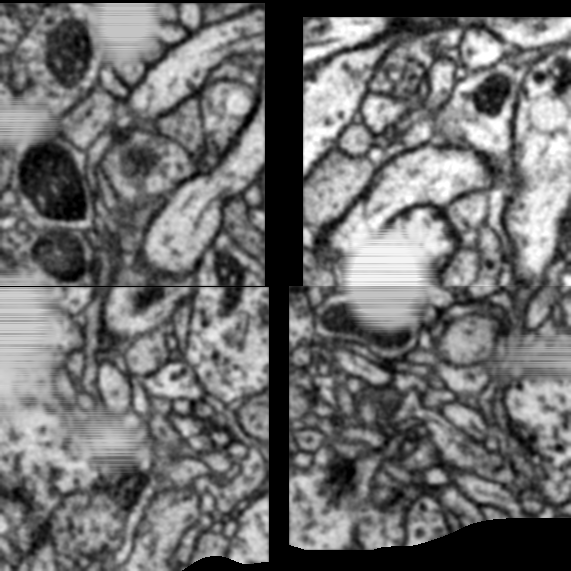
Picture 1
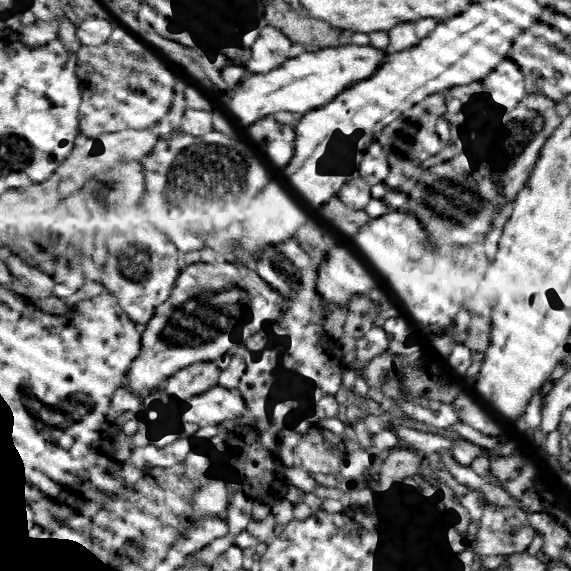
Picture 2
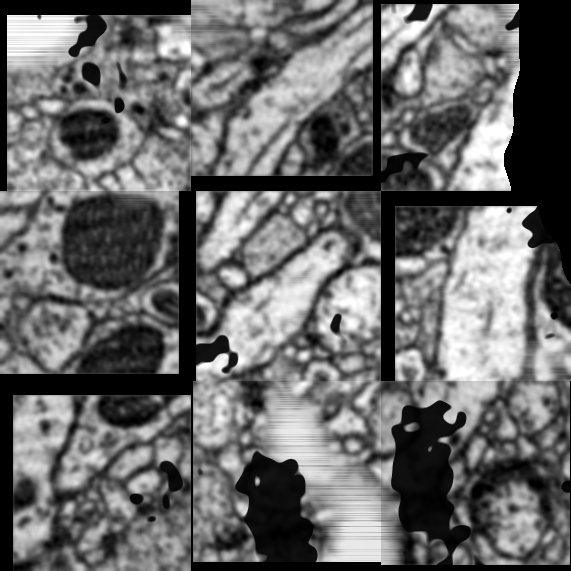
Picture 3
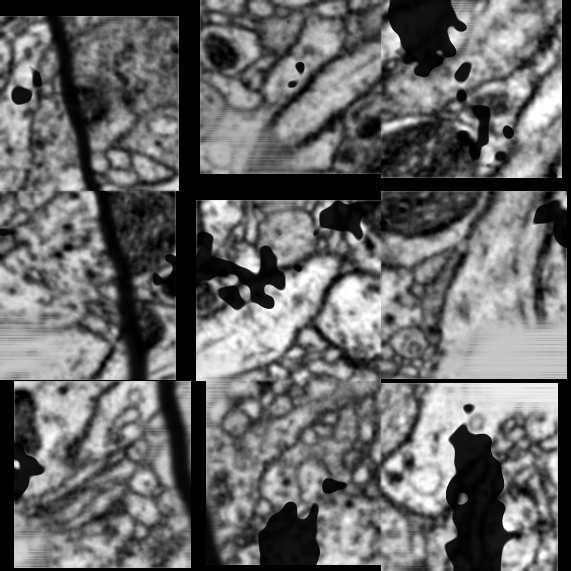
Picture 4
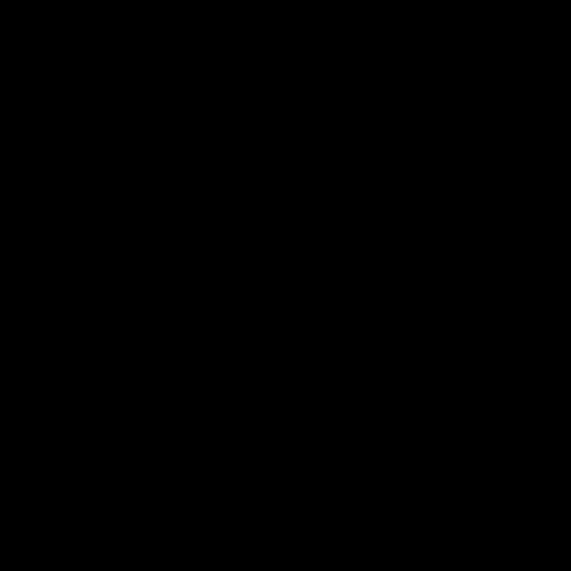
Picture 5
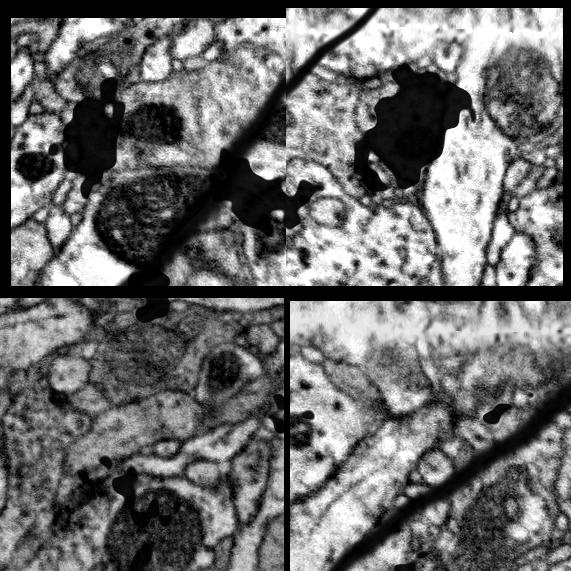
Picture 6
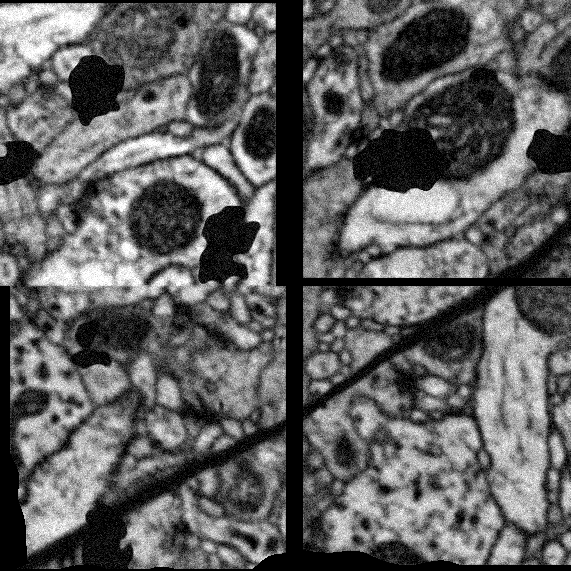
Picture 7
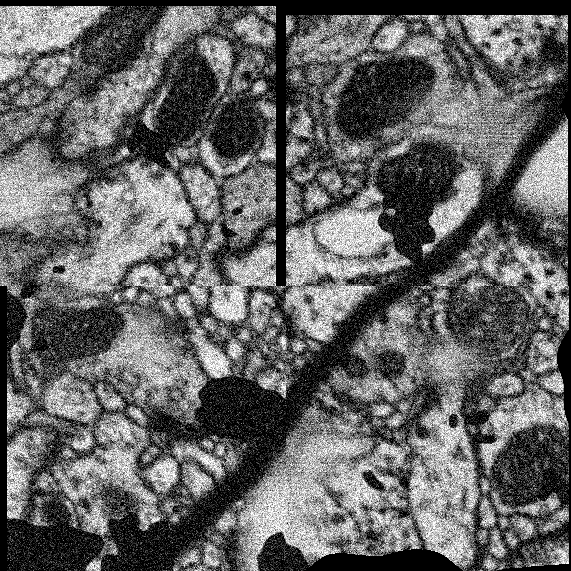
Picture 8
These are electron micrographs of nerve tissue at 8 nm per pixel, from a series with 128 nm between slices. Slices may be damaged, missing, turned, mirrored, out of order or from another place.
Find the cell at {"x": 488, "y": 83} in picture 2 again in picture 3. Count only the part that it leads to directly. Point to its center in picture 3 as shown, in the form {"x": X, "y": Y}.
{"x": 408, "y": 80}

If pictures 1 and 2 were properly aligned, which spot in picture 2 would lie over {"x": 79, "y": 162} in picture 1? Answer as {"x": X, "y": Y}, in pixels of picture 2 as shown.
{"x": 142, "y": 170}

